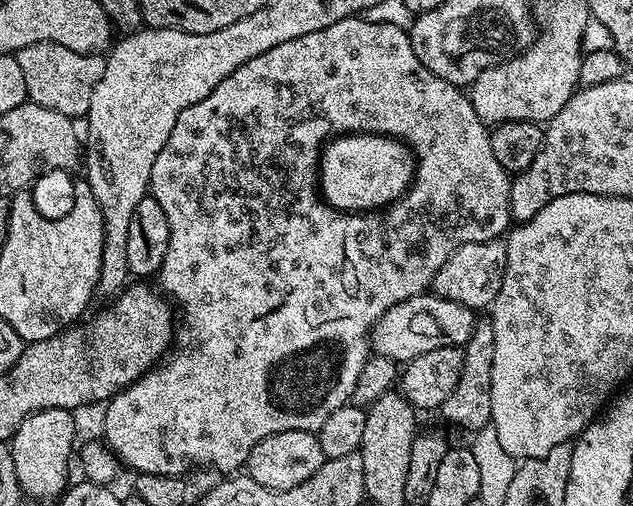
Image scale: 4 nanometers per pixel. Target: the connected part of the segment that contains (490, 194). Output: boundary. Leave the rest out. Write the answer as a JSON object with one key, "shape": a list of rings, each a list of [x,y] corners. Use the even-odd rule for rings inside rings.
{"shape":[[[349,16],[345,20],[335,22],[335,26],[327,26],[327,30],[315,30],[315,34],[303,34],[303,38],[283,42],[283,46],[275,46],[271,50],[259,54],[259,58],[251,58],[251,62],[243,62],[243,66],[239,66],[230,76],[223,78],[223,82],[219,82],[219,86],[215,86],[215,90],[211,90],[211,94],[207,94],[207,98],[195,102],[195,106],[187,106],[187,110],[183,110],[177,116],[175,130],[171,130],[171,138],[167,138],[163,150],[159,150],[159,154],[155,158],[155,166],[151,166],[151,178],[149,179],[149,192],[155,198],[155,202],[159,202],[159,206],[163,206],[163,212],[167,214],[167,226],[171,226],[167,258],[163,258],[163,266],[159,273],[159,281],[161,280],[159,288],[179,309],[180,319],[181,316],[185,319],[185,325],[182,328],[180,325],[176,329],[175,343],[172,345],[171,351],[158,363],[156,368],[152,368],[147,375],[141,376],[133,384],[127,385],[126,388],[108,401],[107,407],[109,409],[105,412],[105,436],[103,435],[103,440],[104,443],[108,444],[109,449],[113,451],[113,455],[121,461],[126,469],[134,468],[132,471],[137,474],[146,472],[147,474],[159,474],[160,476],[184,477],[186,475],[185,471],[192,464],[206,464],[209,468],[218,468],[219,471],[225,472],[221,474],[233,474],[240,469],[237,468],[240,464],[242,467],[248,461],[251,450],[255,450],[255,446],[271,434],[279,434],[283,430],[303,430],[314,434],[320,432],[323,424],[327,422],[327,418],[331,418],[331,414],[335,414],[335,410],[339,410],[343,405],[352,401],[356,382],[359,381],[359,376],[371,357],[371,333],[373,325],[379,322],[379,318],[383,318],[383,314],[387,314],[387,310],[391,310],[391,306],[395,306],[412,296],[422,295],[432,285],[435,274],[439,274],[439,268],[443,266],[443,262],[447,262],[447,258],[451,258],[451,254],[455,254],[455,250],[459,250],[459,246],[496,240],[504,237],[510,231],[509,185],[511,176],[510,173],[503,170],[503,166],[499,166],[499,162],[491,150],[489,134],[490,129],[479,118],[479,114],[475,114],[475,106],[469,101],[468,95],[458,85],[431,74],[431,70],[427,70],[427,66],[423,66],[423,62],[419,62],[419,58],[415,58],[415,50],[411,46],[409,33],[406,29],[391,26],[390,24],[372,24],[361,16]],[[354,132],[375,132],[379,136],[394,136],[396,140],[402,140],[404,144],[408,144],[415,157],[413,183],[409,185],[409,189],[394,204],[390,204],[384,211],[341,212],[338,208],[333,208],[330,204],[325,203],[319,191],[321,153],[325,145],[338,136],[347,136]]]}

